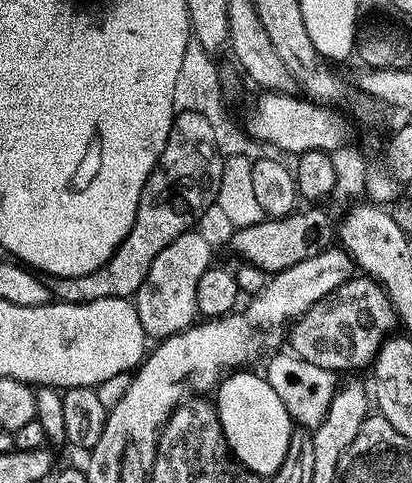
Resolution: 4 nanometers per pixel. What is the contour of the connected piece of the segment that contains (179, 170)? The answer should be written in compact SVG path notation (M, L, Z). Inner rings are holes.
M180 113L175 118L169 143L161 155L159 165L151 172L137 207L137 219L133 231L121 243L113 259L105 267L84 277L60 277L50 282L52 298L56 302L69 305L88 305L101 299L133 299L141 291L157 255L186 233L192 232L195 225L210 209L216 208L221 191L223 157L218 150L218 135L210 119L204 114Z

